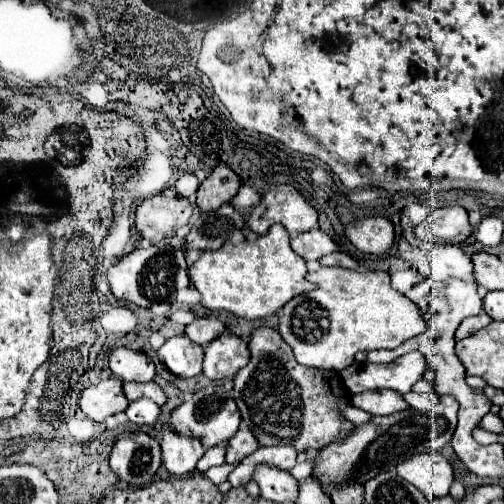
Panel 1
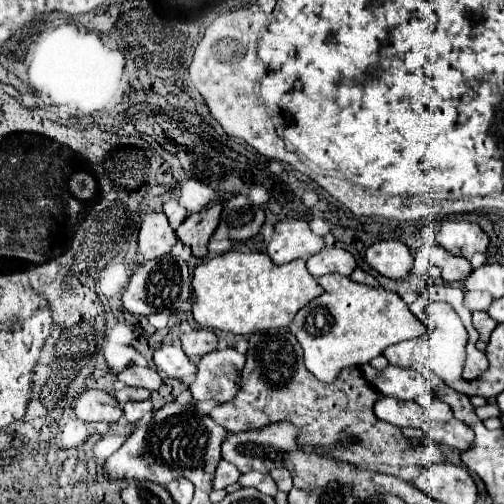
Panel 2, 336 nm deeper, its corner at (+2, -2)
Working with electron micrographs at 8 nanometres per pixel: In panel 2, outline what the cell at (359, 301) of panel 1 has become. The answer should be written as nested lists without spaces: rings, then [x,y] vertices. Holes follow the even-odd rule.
[[[338,273],[320,277],[320,285],[324,293],[296,313],[294,325],[296,339],[304,349],[304,365],[322,383],[330,383],[342,369],[364,365],[382,355],[386,347],[416,339],[426,331],[422,321],[414,319],[408,305],[392,291],[358,285]]]

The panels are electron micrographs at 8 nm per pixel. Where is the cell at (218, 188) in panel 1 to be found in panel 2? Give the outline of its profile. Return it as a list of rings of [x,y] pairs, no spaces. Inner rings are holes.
[[[216,203],[200,213],[192,213],[190,217],[184,219],[184,223],[176,229],[178,239],[188,245],[192,249],[194,257],[204,259],[208,255],[208,241],[214,235],[216,227],[218,227],[218,219],[220,219],[220,211],[222,211],[222,203]]]

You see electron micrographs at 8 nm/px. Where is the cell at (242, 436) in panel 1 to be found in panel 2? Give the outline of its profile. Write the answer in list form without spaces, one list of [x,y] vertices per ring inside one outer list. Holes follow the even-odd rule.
[[[222,461],[216,471],[218,471],[218,477],[216,477],[214,483],[212,483],[214,489],[226,489],[228,485],[236,483],[238,477],[242,475],[242,473],[240,473],[232,463],[228,463],[228,461]]]

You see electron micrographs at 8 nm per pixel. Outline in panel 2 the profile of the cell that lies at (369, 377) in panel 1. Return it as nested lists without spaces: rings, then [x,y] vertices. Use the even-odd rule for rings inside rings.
[[[386,367],[384,371],[380,371],[380,375],[374,381],[374,387],[382,393],[382,395],[390,395],[396,399],[416,399],[424,393],[430,391],[430,385],[426,383],[426,379],[412,369],[400,369],[400,367]]]

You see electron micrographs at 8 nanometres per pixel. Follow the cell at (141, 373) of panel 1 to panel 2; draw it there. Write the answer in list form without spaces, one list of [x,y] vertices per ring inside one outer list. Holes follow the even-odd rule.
[[[140,365],[126,367],[124,371],[118,373],[118,379],[130,387],[144,387],[148,391],[156,391],[162,385],[162,377],[158,375],[158,371]]]

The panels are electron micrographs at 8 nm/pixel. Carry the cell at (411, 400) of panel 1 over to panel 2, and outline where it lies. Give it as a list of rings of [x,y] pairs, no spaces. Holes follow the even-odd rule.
[[[434,401],[432,407],[428,407],[428,417],[434,421],[448,421],[452,417],[452,409],[442,401]]]

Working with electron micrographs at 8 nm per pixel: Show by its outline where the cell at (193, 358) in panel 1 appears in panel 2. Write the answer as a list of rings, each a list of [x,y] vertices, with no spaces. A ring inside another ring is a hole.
[[[162,345],[154,351],[154,365],[160,375],[182,379],[196,373],[196,365],[186,357],[178,345]]]

